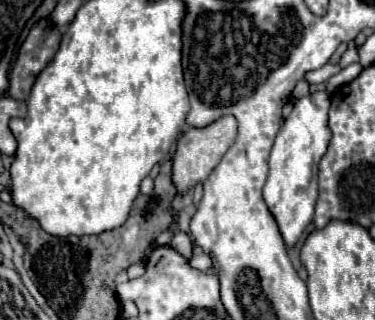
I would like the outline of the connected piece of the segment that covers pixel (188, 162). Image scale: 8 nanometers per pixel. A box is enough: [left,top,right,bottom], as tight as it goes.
[173,117,237,191]

